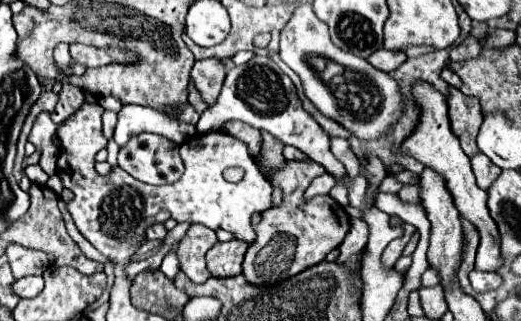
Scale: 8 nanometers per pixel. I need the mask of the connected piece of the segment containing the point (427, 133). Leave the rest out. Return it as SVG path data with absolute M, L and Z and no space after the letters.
M426 82L414 84L412 90L414 90L414 96L416 96L416 102L422 108L422 116L420 116L420 124L414 130L414 134L410 134L404 140L402 152L408 154L408 156L414 156L424 166L436 170L438 174L442 174L446 178L446 186L448 186L448 190L454 198L454 204L458 208L458 212L464 218L468 218L480 232L480 246L478 246L478 254L476 254L476 270L496 272L504 266L504 258L500 254L500 232L496 228L496 222L488 214L486 190L480 190L476 186L476 180L474 180L474 174L472 174L472 168L470 168L470 158L460 150L458 138L450 130L446 98Z

